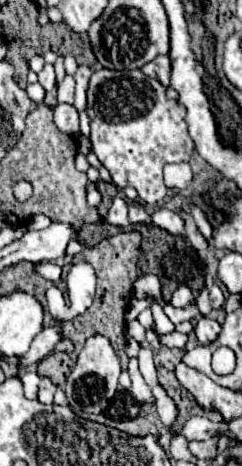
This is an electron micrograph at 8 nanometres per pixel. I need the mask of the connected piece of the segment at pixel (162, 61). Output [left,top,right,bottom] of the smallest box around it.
[142,56,170,86]

